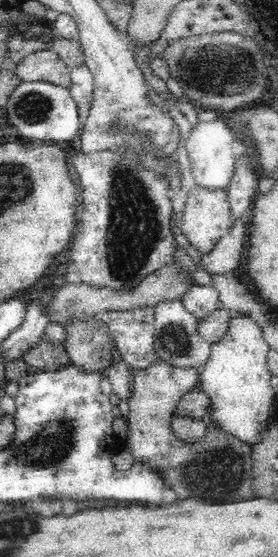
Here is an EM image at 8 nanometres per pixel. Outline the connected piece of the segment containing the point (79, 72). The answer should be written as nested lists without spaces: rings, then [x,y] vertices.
[[[79,63],[70,68],[72,84],[69,86],[70,93],[73,99],[77,101],[79,112],[81,115],[81,130],[86,122],[86,117],[89,114],[93,91],[94,91],[94,76],[87,66],[87,63]]]

